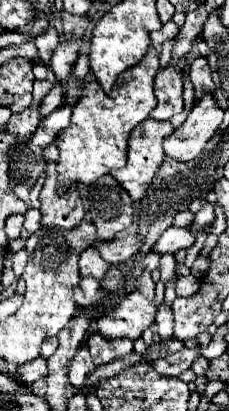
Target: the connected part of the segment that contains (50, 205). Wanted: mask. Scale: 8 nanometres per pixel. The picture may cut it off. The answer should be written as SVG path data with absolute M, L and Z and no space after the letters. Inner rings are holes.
M48 162L46 166L48 178L42 186L40 192L40 224L42 226L56 226L56 228L64 228L64 230L72 230L76 228L82 218L84 218L84 208L82 208L82 200L80 198L60 198L56 192L56 184L58 184L58 172L56 172L56 164Z

